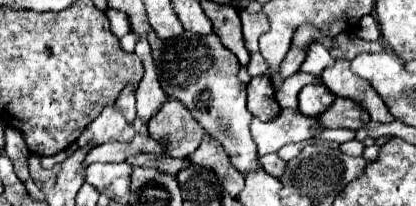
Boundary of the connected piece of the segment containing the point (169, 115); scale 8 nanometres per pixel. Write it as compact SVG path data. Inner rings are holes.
M169 99L149 121L149 135L169 143L167 155L185 159L199 147L205 131L181 101Z

